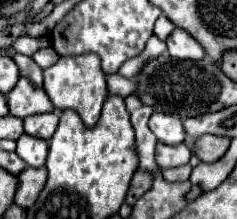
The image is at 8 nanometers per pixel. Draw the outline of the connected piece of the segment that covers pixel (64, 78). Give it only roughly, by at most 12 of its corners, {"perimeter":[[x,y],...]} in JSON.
{"perimeter":[[94,53],[60,57],[44,69],[56,109],[74,109],[88,127],[108,97]]}

